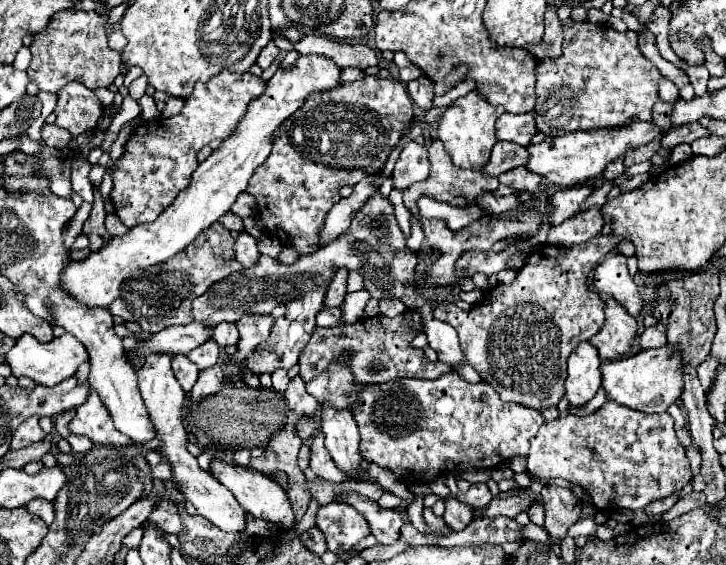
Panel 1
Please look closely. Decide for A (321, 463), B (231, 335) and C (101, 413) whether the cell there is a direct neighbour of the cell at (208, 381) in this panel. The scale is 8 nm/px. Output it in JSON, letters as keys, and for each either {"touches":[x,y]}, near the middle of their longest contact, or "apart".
{"A":"apart","B":"apart","C":"apart"}

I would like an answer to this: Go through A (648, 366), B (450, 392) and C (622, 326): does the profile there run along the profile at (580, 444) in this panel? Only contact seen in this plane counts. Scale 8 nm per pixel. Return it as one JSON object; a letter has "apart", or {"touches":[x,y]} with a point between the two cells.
{"A":{"touches":[635,409]},"B":{"touches":[532,437]},"C":"apart"}

